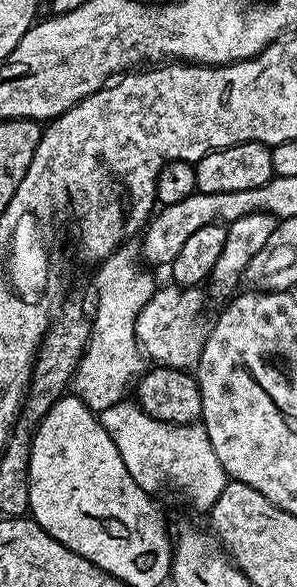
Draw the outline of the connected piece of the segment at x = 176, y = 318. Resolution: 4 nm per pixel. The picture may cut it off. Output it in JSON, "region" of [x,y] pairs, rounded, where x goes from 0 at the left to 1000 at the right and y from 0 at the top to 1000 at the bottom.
{"region":[[[593,484],[529,491],[478,530],[468,532],[455,566],[461,567],[465,586],[485,601],[485,608],[505,618],[532,624],[572,624],[593,630],[636,630],[660,625],[697,567],[697,549],[677,543],[677,501],[680,496],[663,491],[613,491]]]}

